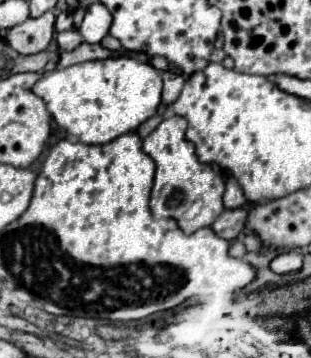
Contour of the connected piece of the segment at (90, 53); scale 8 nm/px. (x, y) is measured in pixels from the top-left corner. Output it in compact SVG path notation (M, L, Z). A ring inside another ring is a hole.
M83 42L79 48L71 52L61 52L61 66L73 66L79 62L91 62L91 60L107 60L107 58L117 58L121 52L113 52L103 48L101 44L87 44Z

